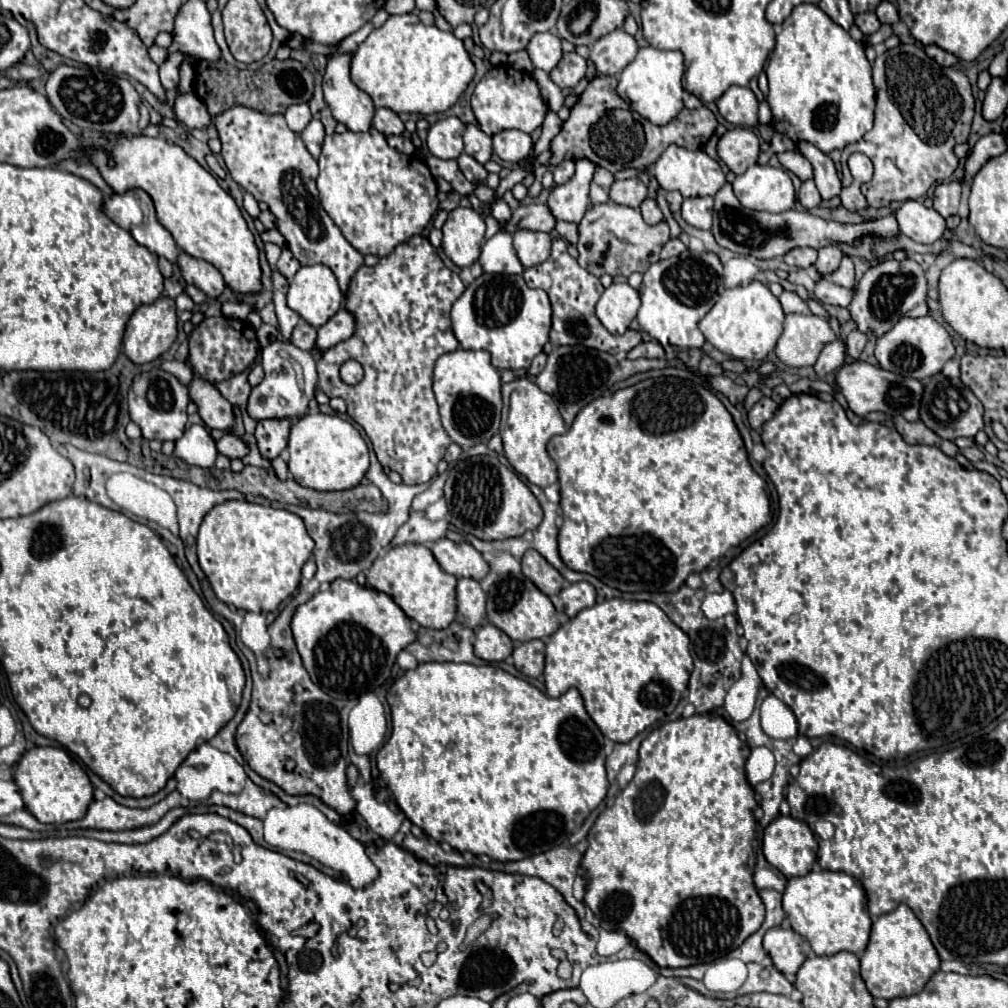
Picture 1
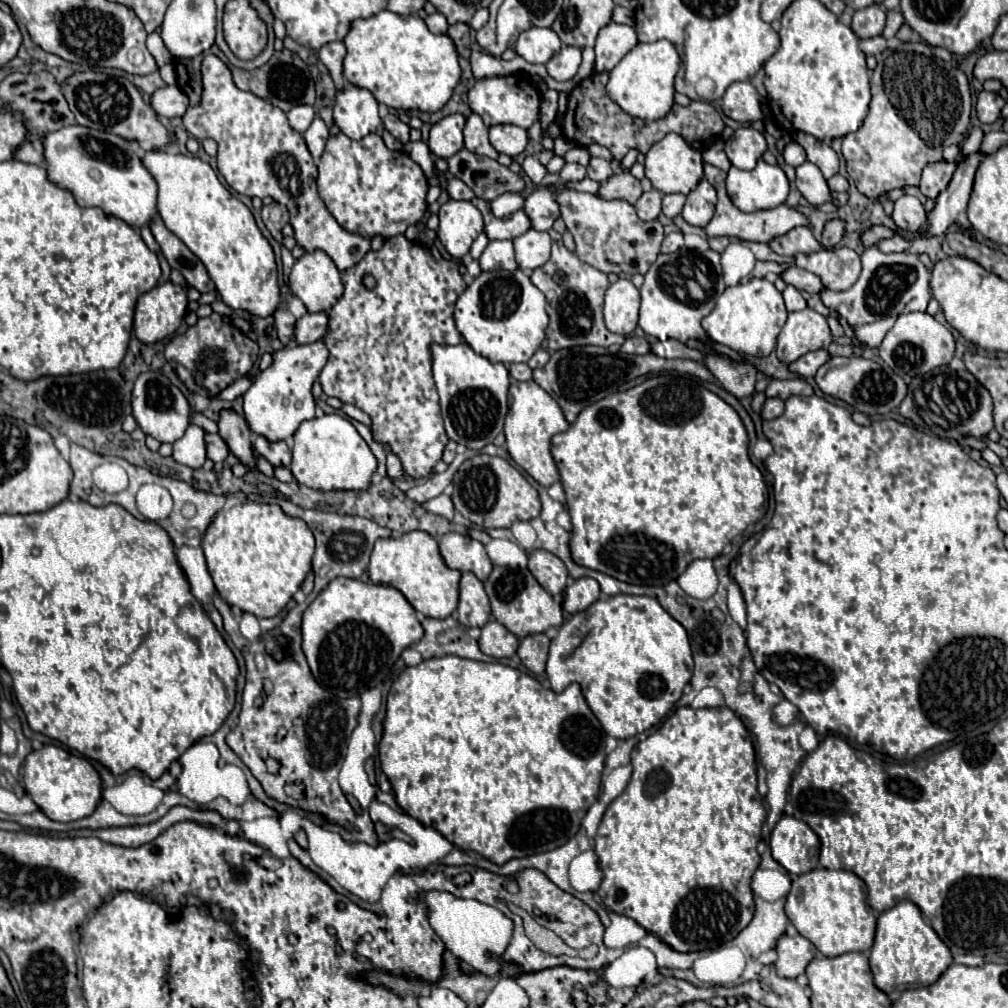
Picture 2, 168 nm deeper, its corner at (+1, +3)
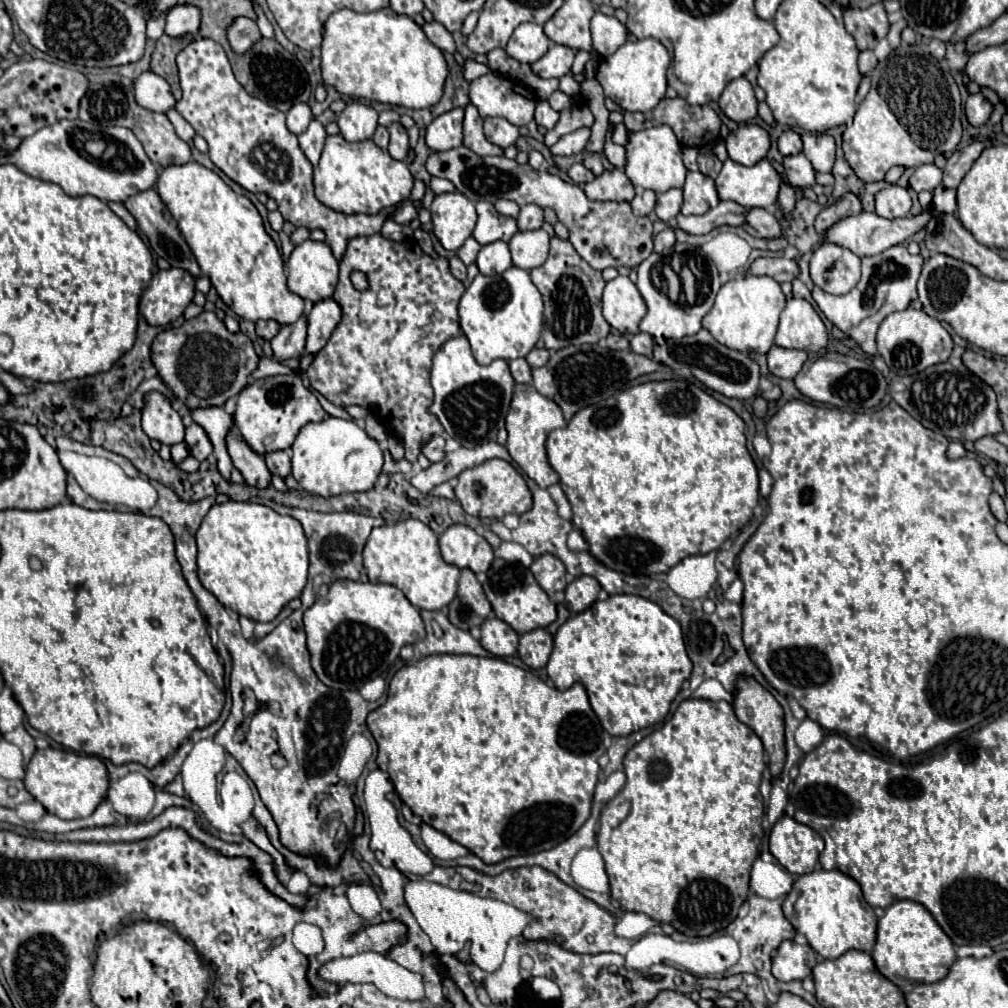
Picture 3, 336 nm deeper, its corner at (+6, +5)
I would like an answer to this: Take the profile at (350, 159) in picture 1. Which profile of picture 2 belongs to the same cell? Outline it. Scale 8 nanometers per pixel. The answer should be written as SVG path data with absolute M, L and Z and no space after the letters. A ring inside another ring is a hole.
M342 132L336 136L330 136L326 142L326 150L318 164L316 182L318 182L318 194L320 194L322 202L326 204L330 214L338 220L338 224L346 232L364 236L368 240L372 240L374 236L392 238L392 236L404 234L408 226L418 224L424 218L424 214L428 212L426 194L428 194L430 186L428 186L428 180L426 180L422 168L406 152L388 150L384 140L374 132L364 136L362 140L350 140Z

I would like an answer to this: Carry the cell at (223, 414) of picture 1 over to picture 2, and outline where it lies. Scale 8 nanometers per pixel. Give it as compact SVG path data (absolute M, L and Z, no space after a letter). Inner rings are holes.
M232 408L220 410L220 420L218 420L218 434L222 440L228 444L230 452L248 466L254 466L254 456L252 456L252 434L246 424L246 420L236 414Z

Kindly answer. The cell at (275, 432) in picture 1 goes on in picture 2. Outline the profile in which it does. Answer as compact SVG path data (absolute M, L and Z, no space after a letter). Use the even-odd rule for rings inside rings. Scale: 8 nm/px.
M258 436L254 448L272 464L272 466L288 466L290 464L290 448L284 440L270 442L264 436Z

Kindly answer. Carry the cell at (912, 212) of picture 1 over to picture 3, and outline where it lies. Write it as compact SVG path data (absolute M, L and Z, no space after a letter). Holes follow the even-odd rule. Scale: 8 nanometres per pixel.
M891 184L875 194L875 212L881 218L901 218L911 210L911 196L907 188Z

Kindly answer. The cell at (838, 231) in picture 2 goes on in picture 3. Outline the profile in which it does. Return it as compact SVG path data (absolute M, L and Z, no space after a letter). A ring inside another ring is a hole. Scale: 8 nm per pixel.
M847 192L835 204L831 204L831 206L827 206L827 208L823 208L819 212L819 216L815 220L815 230L817 230L817 234L823 234L831 224L835 224L835 222L839 222L839 220L843 220L847 216L859 214L861 210L863 210L861 200L855 194Z

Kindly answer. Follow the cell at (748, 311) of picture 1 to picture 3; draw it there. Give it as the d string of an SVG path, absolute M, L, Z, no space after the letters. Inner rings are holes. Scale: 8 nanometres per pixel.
M739 276L721 286L715 306L703 318L703 328L719 340L719 344L727 348L735 348L739 352L761 352L765 354L773 346L773 338L777 332L779 314L785 308L785 296L781 286L769 276Z

